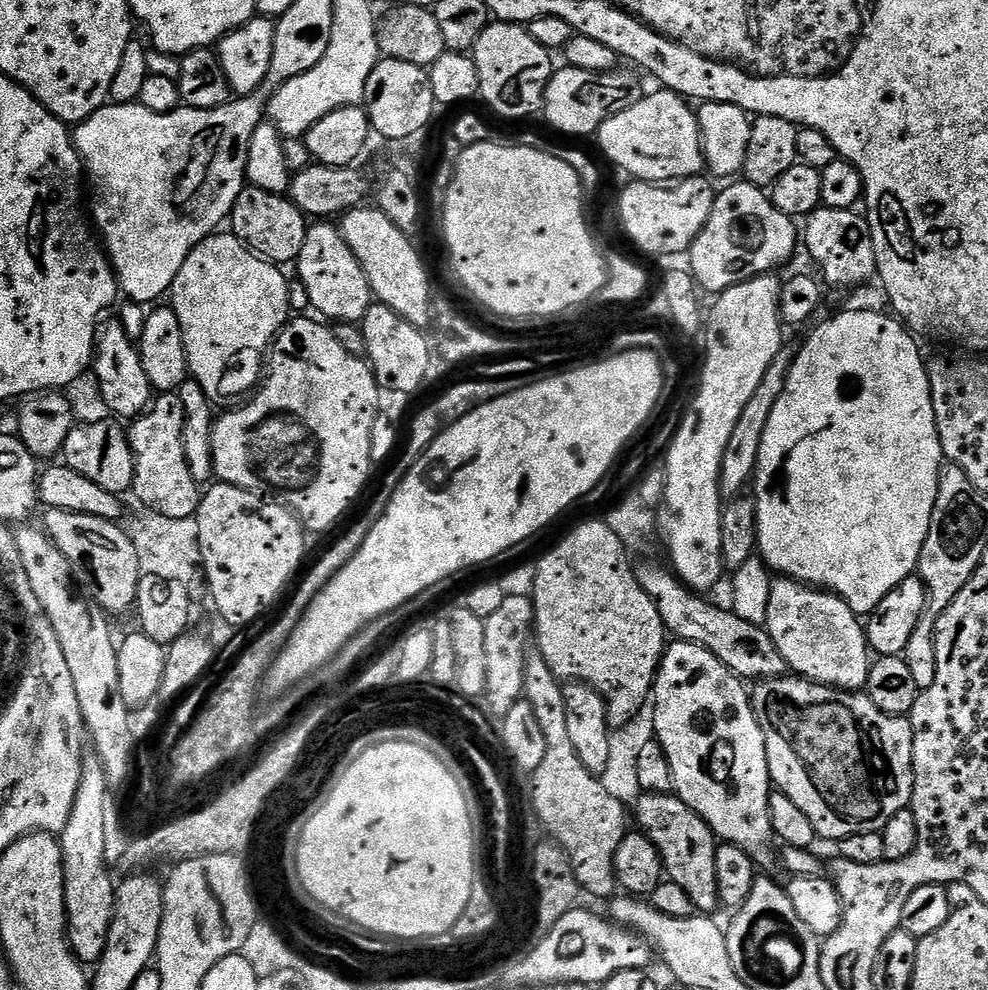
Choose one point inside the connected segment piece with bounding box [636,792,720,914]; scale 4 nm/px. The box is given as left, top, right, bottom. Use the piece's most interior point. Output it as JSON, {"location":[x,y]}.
{"location":[687,847]}

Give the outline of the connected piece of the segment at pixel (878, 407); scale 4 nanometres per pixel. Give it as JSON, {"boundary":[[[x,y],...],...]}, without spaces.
{"boundary":[[[840,312],[809,334],[800,353],[792,356],[788,377],[768,411],[756,455],[756,471],[750,481],[751,495],[756,501],[756,546],[759,559],[781,577],[799,580],[809,586],[819,586],[839,596],[860,618],[871,614],[878,602],[890,594],[890,590],[894,590],[906,577],[917,571],[944,460],[944,451],[940,448],[940,439],[936,433],[926,360],[920,357],[920,348],[915,344],[917,341],[913,333],[895,315],[887,315],[883,316],[880,312]]]}

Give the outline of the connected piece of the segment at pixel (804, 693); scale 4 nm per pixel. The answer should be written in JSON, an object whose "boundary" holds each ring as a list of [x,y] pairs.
{"boundary":[[[795,674],[753,683],[750,699],[766,746],[769,781],[814,826],[817,837],[839,842],[850,834],[879,832],[912,802],[912,726],[903,716],[882,714],[866,694],[829,688]]]}

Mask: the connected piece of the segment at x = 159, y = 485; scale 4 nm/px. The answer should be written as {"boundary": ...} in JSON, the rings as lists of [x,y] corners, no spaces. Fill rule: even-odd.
{"boundary":[[[165,392],[153,399],[148,411],[131,421],[132,428],[127,429],[128,441],[132,447],[134,458],[134,478],[131,491],[141,500],[143,507],[149,512],[157,512],[166,518],[193,518],[200,509],[202,495],[201,485],[190,474],[190,466],[186,466],[186,450],[182,446],[182,430],[184,429],[184,407],[182,398],[175,392]]]}

